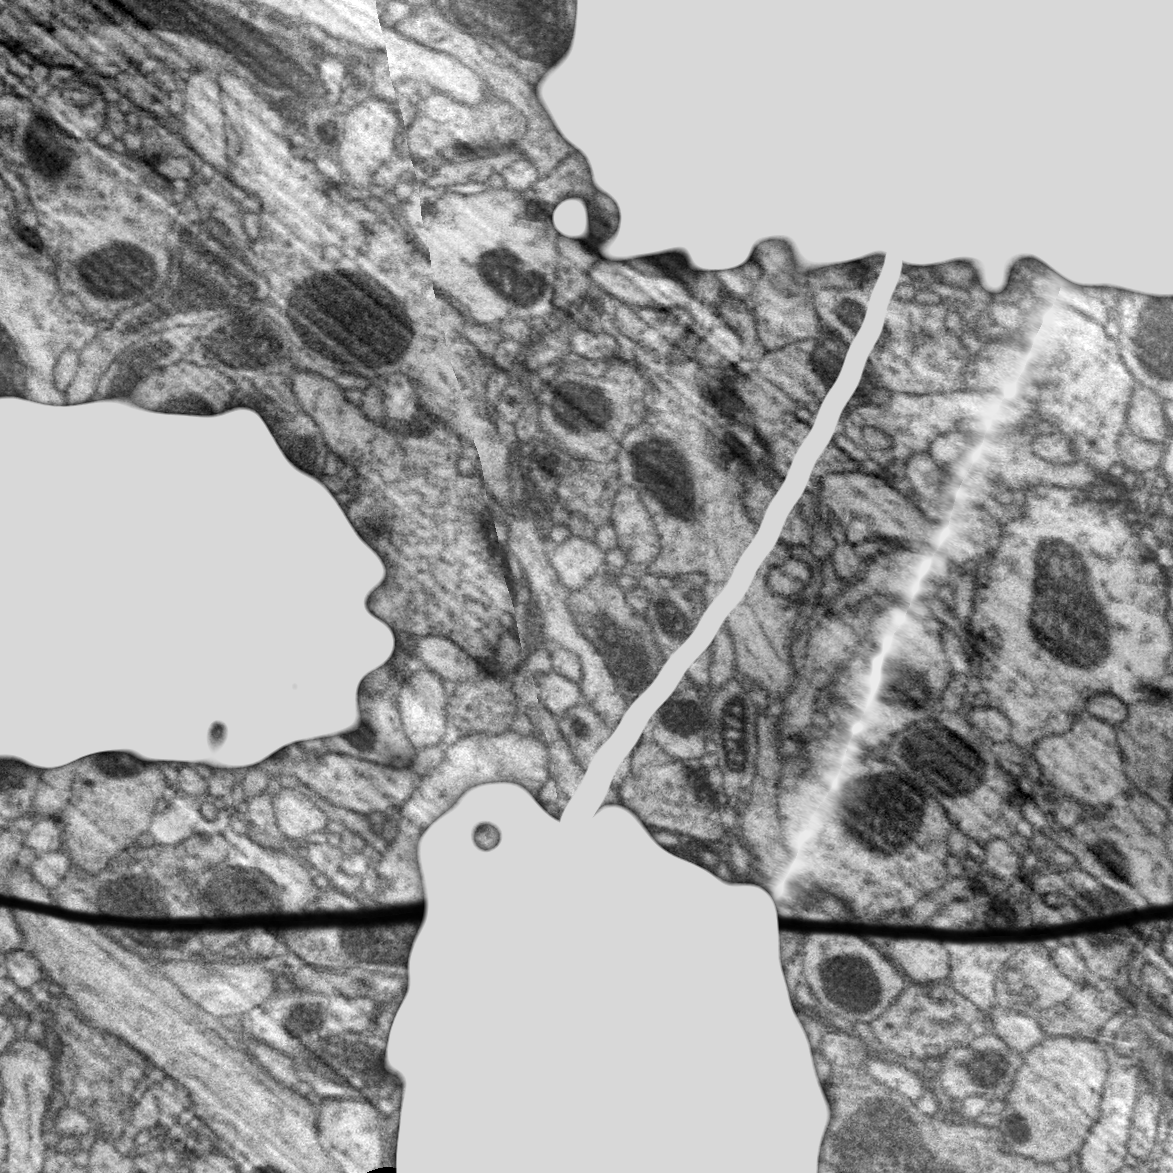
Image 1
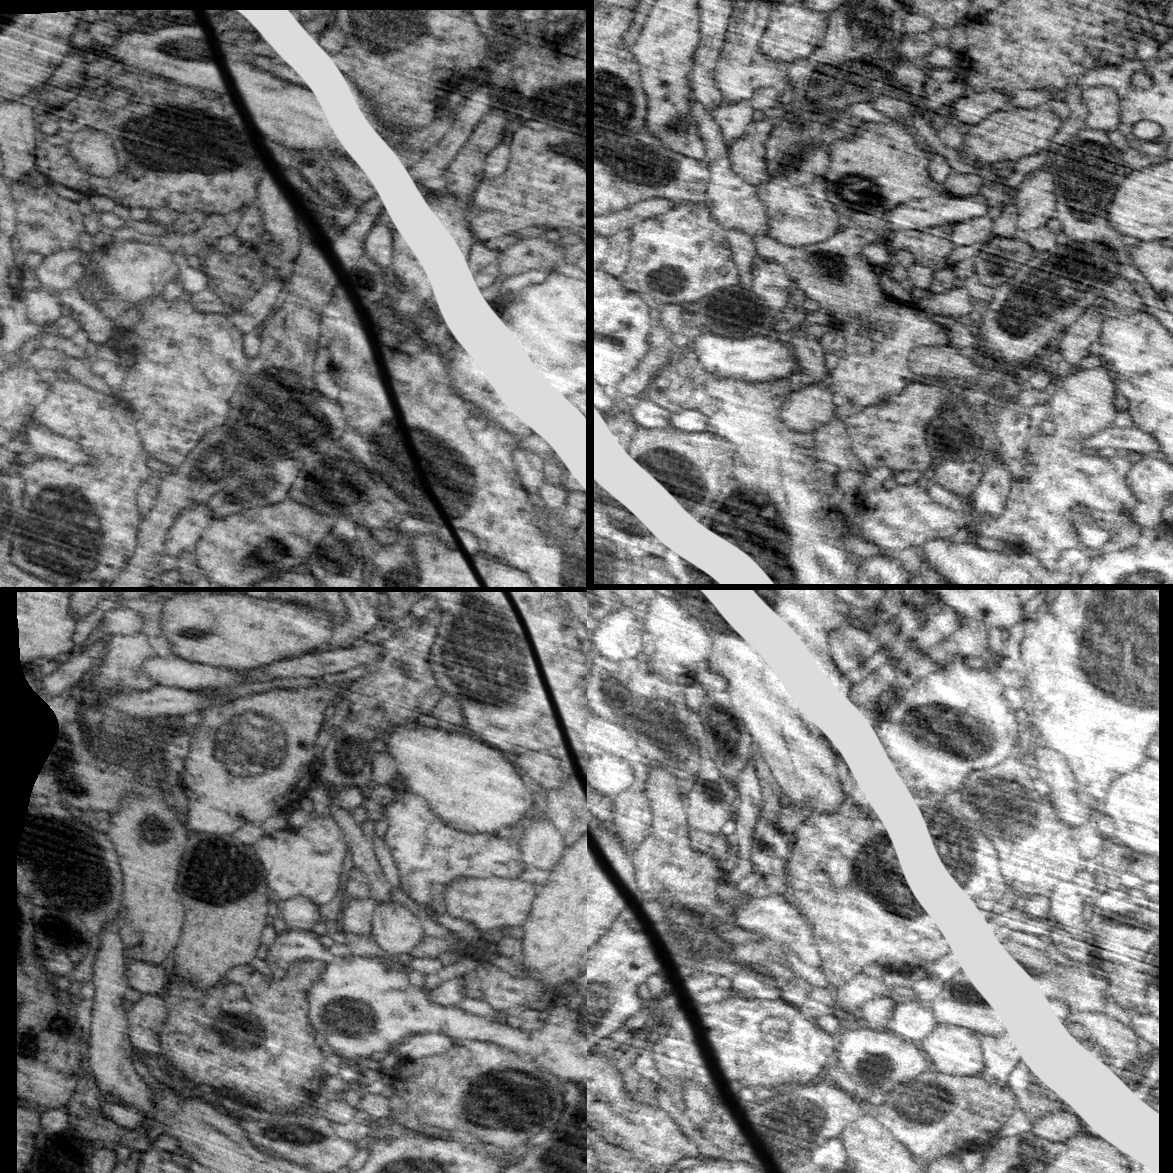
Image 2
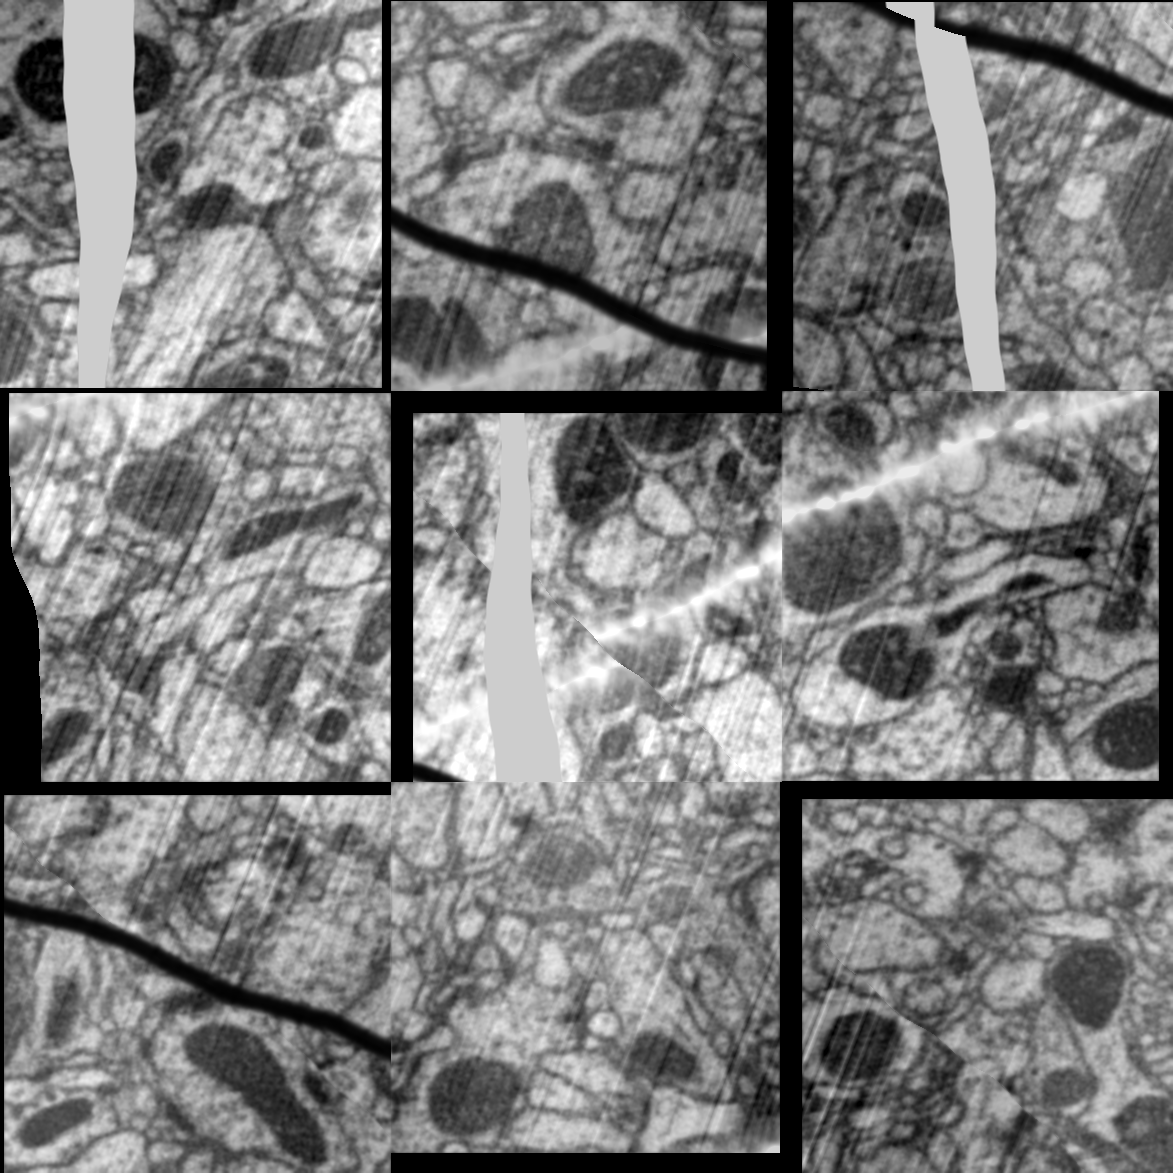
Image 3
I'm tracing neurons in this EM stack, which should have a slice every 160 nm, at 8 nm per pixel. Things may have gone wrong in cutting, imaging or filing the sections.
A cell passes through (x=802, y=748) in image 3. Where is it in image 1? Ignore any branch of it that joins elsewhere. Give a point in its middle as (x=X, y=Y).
(x=421, y=700)

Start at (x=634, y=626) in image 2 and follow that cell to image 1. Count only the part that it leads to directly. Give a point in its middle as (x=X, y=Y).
(x=577, y=560)

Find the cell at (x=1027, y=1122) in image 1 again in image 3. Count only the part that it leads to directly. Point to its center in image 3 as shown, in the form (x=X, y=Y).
(x=218, y=749)

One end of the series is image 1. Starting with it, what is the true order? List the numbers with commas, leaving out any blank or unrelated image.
1, 2, 3

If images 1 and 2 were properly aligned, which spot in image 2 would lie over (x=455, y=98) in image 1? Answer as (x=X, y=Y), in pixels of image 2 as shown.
(x=522, y=190)

